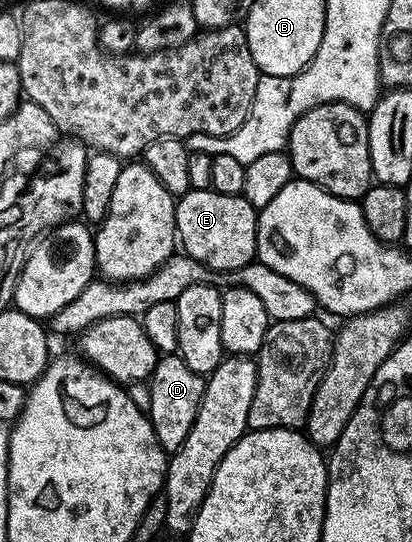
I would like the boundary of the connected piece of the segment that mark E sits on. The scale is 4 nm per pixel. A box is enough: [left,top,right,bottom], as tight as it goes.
[175,189,258,272]

